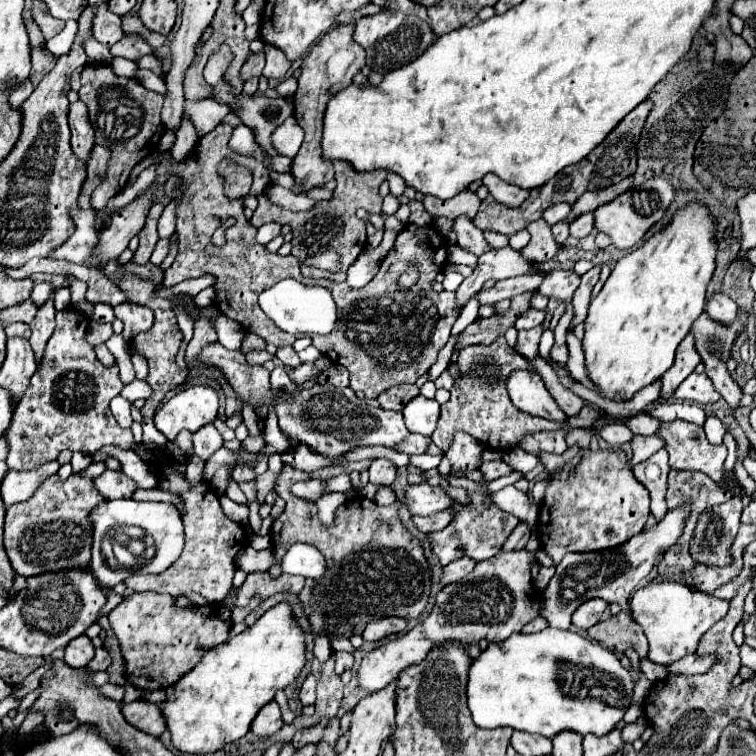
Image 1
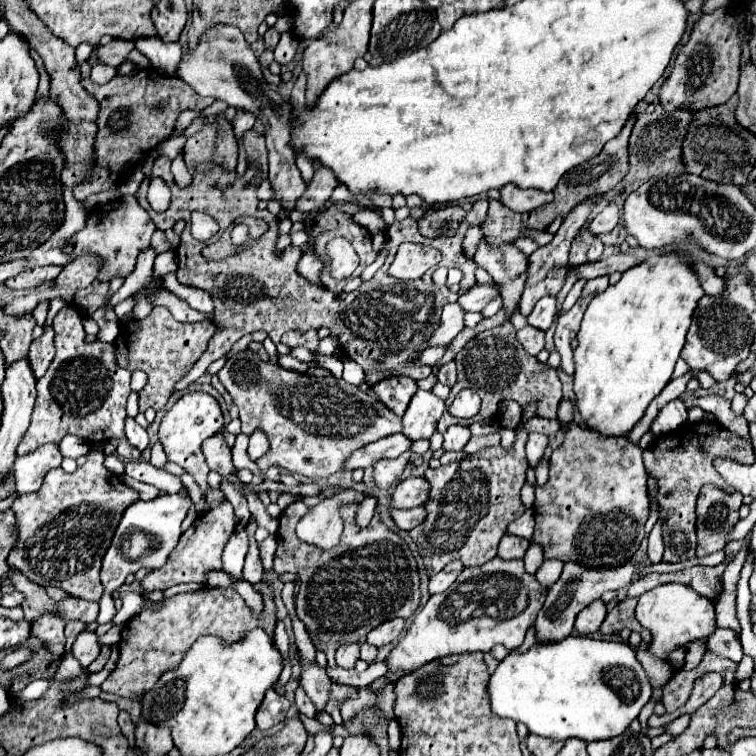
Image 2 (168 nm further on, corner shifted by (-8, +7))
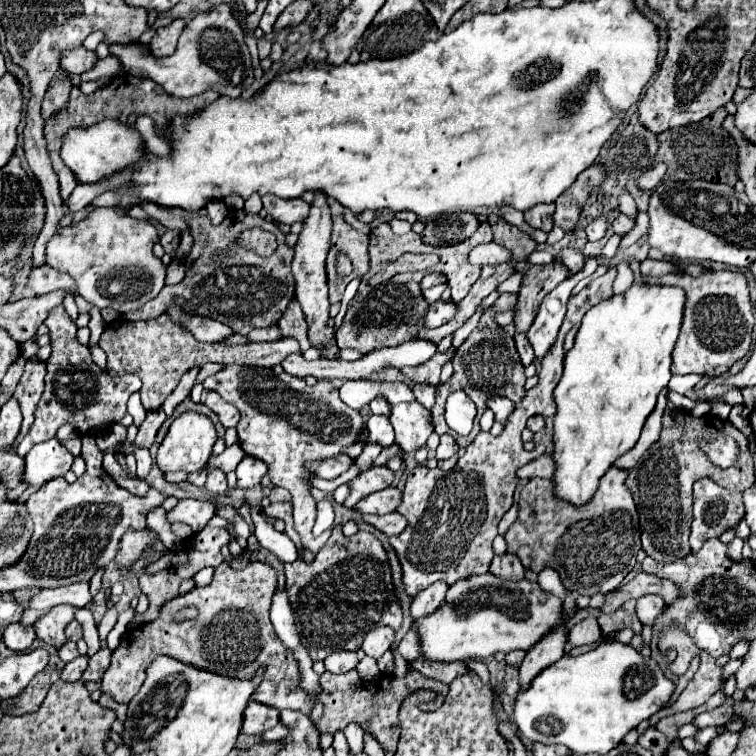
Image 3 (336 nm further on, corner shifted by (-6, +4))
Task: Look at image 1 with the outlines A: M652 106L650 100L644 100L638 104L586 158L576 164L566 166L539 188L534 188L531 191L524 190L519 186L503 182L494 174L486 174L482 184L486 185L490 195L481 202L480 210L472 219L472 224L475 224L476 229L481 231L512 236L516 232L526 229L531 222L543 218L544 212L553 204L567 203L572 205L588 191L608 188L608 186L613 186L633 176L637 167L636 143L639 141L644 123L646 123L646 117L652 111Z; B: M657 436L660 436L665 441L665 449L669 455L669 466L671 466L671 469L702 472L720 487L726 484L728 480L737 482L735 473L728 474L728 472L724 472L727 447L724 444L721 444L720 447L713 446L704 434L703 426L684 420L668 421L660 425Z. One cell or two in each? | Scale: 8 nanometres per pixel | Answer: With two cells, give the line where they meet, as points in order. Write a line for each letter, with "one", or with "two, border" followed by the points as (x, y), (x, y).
A: two, border (529, 191), (525, 200), (515, 207), (499, 203), (491, 195), (488, 195)
B: one

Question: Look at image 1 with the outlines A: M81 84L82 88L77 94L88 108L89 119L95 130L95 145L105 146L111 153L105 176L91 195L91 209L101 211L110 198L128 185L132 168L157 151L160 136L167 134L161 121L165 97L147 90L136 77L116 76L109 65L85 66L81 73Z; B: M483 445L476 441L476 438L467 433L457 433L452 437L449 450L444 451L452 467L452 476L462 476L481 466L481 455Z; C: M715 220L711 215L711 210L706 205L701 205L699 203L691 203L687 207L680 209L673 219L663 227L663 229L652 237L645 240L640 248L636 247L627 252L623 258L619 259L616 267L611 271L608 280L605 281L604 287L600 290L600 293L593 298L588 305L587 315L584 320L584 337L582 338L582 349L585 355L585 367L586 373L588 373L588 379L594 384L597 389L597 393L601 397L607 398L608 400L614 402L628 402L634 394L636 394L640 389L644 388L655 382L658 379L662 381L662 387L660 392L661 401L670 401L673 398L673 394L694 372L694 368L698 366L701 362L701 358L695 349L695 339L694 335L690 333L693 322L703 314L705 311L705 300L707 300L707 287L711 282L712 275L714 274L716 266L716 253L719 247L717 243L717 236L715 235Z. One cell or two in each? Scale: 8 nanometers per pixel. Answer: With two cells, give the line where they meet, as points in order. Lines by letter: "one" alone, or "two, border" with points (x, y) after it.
A: one
B: one
C: two, border (689, 333), (679, 342), (672, 365), (661, 379)

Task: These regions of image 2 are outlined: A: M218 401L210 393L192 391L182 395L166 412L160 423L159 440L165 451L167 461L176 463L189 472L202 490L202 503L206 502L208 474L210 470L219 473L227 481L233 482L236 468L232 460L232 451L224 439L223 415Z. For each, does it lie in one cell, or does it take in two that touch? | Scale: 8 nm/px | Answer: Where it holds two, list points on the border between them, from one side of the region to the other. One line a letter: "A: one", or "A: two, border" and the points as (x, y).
A: two, border (219, 431), (211, 434), (201, 443), (201, 451), (210, 469)

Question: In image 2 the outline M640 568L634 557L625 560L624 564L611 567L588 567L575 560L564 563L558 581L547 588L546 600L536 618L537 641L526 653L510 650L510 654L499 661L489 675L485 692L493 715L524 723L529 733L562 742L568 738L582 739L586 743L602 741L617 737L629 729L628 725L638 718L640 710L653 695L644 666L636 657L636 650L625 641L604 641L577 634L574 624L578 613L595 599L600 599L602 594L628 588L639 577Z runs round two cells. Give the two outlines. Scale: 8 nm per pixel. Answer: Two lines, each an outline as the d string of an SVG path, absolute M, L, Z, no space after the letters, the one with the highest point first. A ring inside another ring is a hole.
M634 557L625 560L624 564L611 567L588 567L575 560L568 560L563 565L558 581L547 588L546 600L534 624L536 640L561 640L564 636L575 633L574 624L578 613L595 599L600 599L607 591L628 588L639 577L640 568Z
M577 633L561 640L535 641L526 653L510 650L510 654L491 671L485 684L490 710L500 718L524 723L529 733L556 741L577 738L591 743L612 739L629 729L628 725L638 718L640 710L653 695L647 673L635 652L625 641L604 641Z

